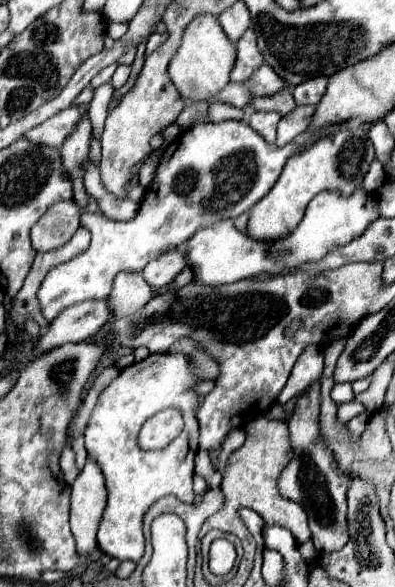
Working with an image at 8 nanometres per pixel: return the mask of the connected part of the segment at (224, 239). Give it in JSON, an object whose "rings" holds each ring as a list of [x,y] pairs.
{"rings":[[[359,189],[351,197],[335,191],[319,193],[307,207],[299,227],[277,241],[253,241],[247,233],[233,227],[233,221],[219,221],[207,229],[199,229],[187,241],[187,265],[193,271],[193,281],[201,285],[225,285],[259,273],[289,273],[307,261],[321,261],[333,247],[345,245],[359,237],[369,223],[379,219],[379,203],[367,191]]]}

